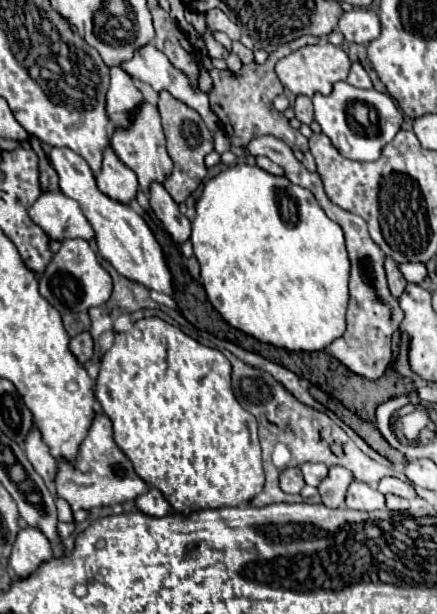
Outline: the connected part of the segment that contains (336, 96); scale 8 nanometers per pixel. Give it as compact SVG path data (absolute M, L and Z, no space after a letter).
M338 81L330 95L314 95L314 119L332 141L332 145L348 159L354 161L376 161L380 149L394 139L402 125L402 111L396 107L394 99L378 93L376 89L356 89L346 81Z

